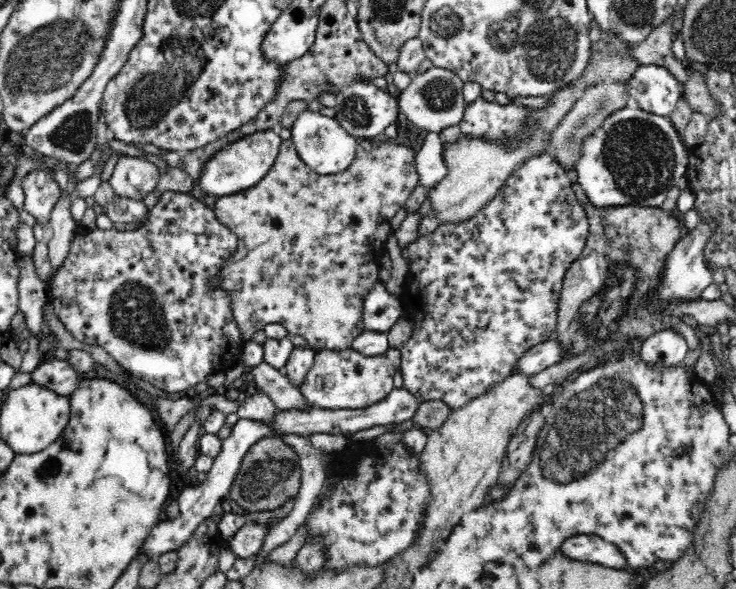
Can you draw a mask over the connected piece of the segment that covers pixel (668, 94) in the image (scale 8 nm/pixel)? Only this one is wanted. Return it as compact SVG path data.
M658 65L640 66L626 87L633 105L668 118L683 96L680 81Z

